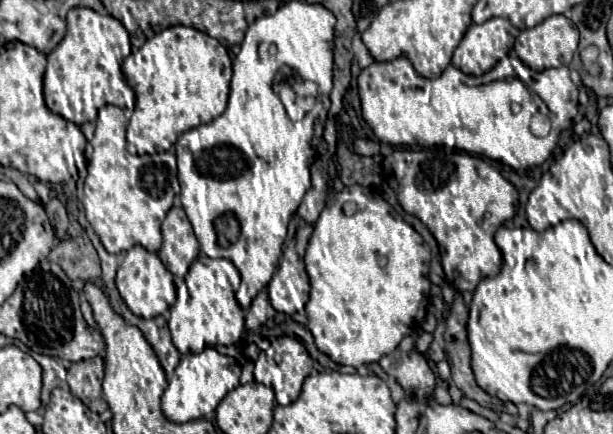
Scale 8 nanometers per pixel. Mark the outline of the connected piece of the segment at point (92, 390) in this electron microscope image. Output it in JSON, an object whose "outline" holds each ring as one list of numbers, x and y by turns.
{"outline":[[101,358,79,362,69,368,67,384,73,396,77,396,91,412,97,412,97,414,109,410,107,402,103,400,101,382,103,382,103,360]]}

